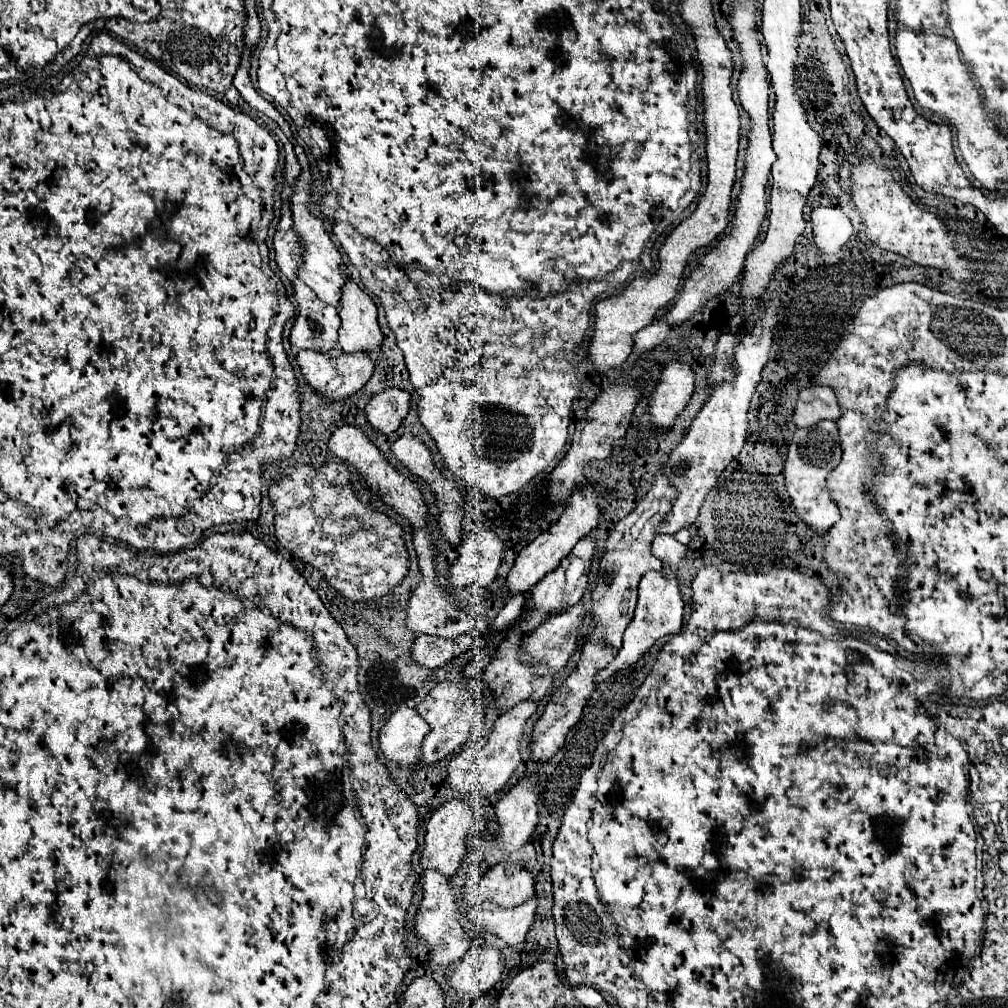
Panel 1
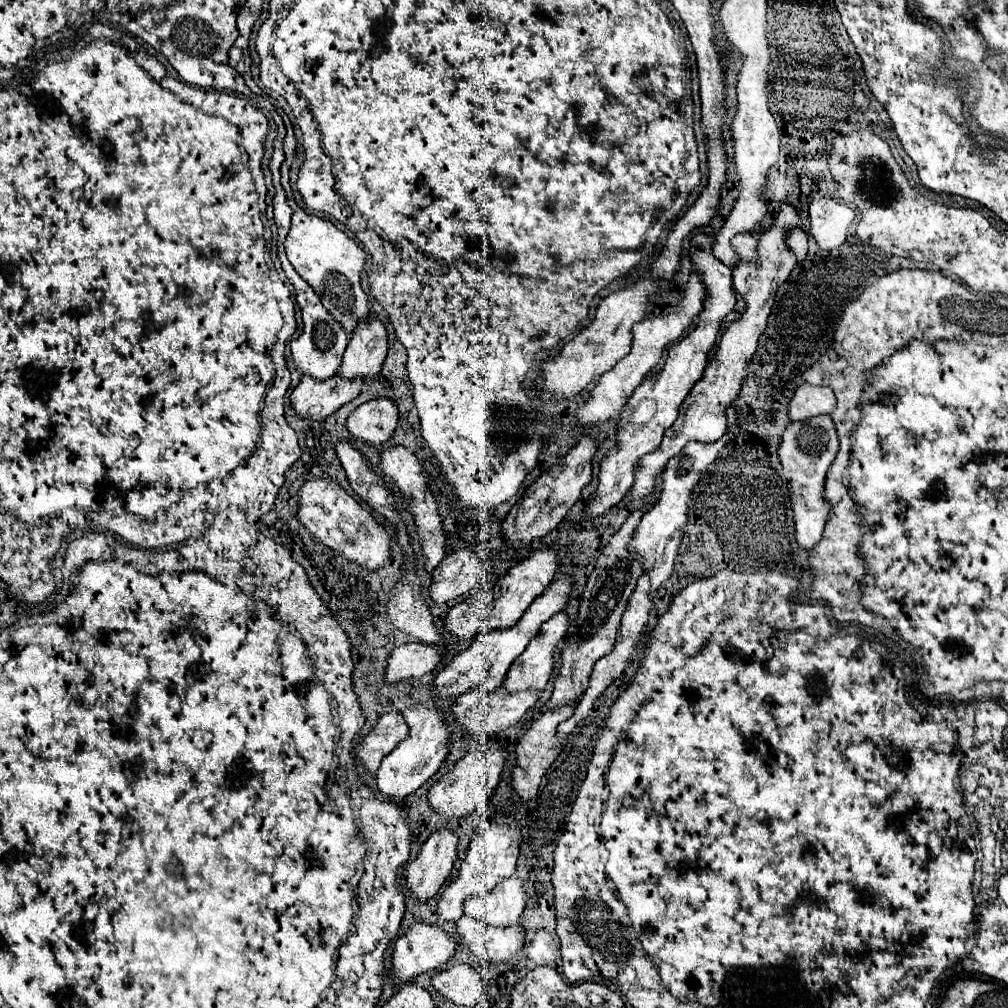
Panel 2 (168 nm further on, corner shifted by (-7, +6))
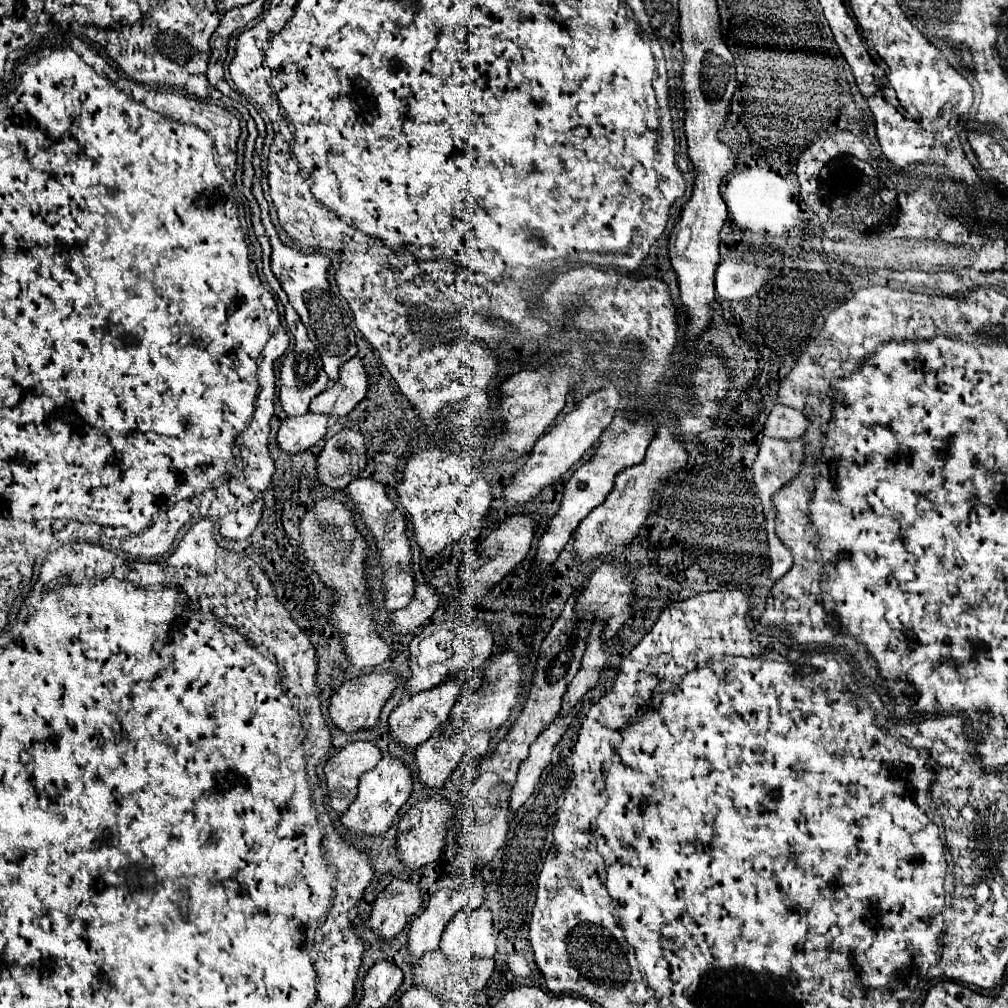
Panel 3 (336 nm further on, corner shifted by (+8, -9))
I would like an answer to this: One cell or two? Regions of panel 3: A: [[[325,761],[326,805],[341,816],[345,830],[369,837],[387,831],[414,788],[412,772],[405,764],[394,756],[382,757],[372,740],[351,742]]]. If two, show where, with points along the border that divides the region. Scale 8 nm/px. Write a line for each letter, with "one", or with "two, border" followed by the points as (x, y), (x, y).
A: two, border (382, 757), (372, 768), (360, 775), (357, 781), (356, 795), (340, 815)

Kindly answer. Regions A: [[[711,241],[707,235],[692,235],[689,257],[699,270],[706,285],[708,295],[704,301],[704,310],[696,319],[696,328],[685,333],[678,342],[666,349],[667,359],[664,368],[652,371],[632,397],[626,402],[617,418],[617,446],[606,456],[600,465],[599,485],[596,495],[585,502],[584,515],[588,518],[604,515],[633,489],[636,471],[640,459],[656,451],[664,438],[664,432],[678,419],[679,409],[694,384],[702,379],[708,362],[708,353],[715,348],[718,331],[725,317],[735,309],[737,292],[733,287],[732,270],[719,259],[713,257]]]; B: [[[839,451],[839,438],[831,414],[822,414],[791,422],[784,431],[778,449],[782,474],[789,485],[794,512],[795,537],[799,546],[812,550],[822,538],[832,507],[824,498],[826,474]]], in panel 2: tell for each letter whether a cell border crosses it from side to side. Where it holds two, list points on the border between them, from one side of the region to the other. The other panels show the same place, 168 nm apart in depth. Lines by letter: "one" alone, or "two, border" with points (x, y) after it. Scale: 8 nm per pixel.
A: one
B: one

